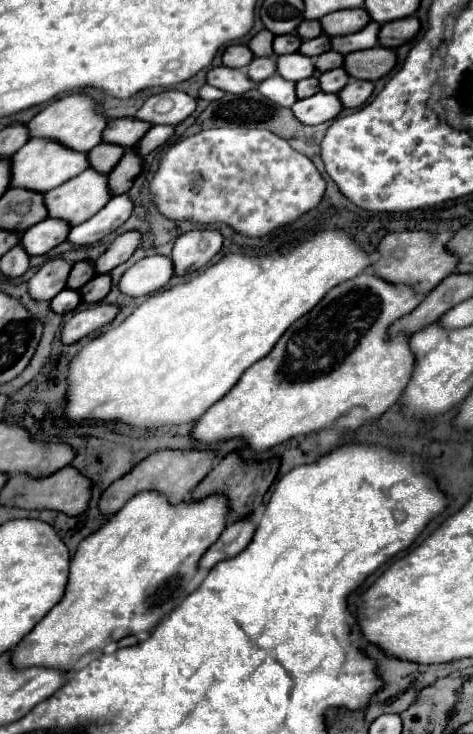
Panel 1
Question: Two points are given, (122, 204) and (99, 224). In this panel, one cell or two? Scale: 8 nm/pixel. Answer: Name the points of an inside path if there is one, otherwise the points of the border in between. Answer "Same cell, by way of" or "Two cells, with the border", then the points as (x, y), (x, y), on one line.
Same cell, by way of (111, 217)

